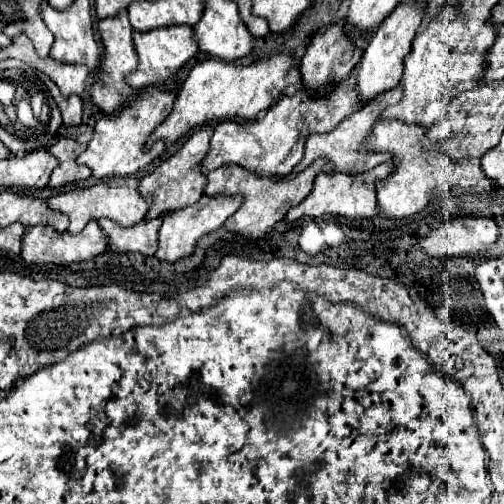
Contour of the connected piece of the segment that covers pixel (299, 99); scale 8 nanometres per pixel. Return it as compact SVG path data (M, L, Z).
M349 75L345 81L341 81L341 85L337 85L327 97L311 99L305 91L297 91L291 97L283 97L275 107L267 109L263 121L231 121L217 125L211 137L209 153L201 161L201 173L207 175L215 167L223 165L239 165L259 177L285 175L303 159L303 147L309 133L327 133L341 119L359 111L361 107L363 105L359 105L355 95L355 75Z

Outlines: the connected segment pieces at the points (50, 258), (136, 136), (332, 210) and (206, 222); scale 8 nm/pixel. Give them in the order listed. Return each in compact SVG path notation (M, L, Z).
M97 221L87 223L87 227L77 235L57 233L49 225L37 225L25 231L23 243L21 243L21 259L35 265L43 265L43 263L69 265L69 263L79 263L79 261L91 261L95 255L101 255L103 251L105 251L105 235L101 233Z
M151 87L139 95L137 103L133 103L131 107L125 107L117 117L99 119L95 125L95 135L89 141L87 149L77 157L77 163L87 165L95 179L103 179L109 175L127 177L127 175L137 175L145 171L147 165L151 165L153 159L157 159L163 153L163 143L157 141L157 145L153 145L147 153L143 151L143 145L147 143L153 129L167 119L167 115L173 109L173 101L175 101L175 93Z
M381 163L377 165L373 171L365 171L361 175L345 175L345 173L319 173L315 177L315 185L313 191L295 207L291 207L287 211L287 221L293 223L301 217L311 217L311 219L319 219L323 215L337 215L337 217L347 217L347 219L367 219L367 217L375 217L377 211L377 199L375 199L375 181L383 179L385 175L389 175L389 171L393 171L393 163Z
M203 195L195 205L189 205L185 209L179 209L179 211L171 211L165 215L163 219L163 225L159 229L159 249L155 253L155 257L159 261L169 261L169 263L177 263L185 257L189 257L193 251L195 251L195 245L197 241L215 231L217 227L223 227L223 223L239 209L241 205L241 197L207 197Z

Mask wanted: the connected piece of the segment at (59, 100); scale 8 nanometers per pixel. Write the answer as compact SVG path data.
M47 77L47 81L45 81L45 85L47 85L49 93L53 95L55 103L57 103L59 109L61 109L63 125L81 125L81 119L83 119L83 103L81 103L81 99L79 99L77 95L73 95L73 97L63 97L63 95L59 93L57 85L55 85L49 77Z

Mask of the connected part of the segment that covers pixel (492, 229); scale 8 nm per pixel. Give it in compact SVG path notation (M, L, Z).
M485 217L453 219L429 237L419 241L419 247L431 257L459 257L459 255L485 255L499 239L499 225Z

